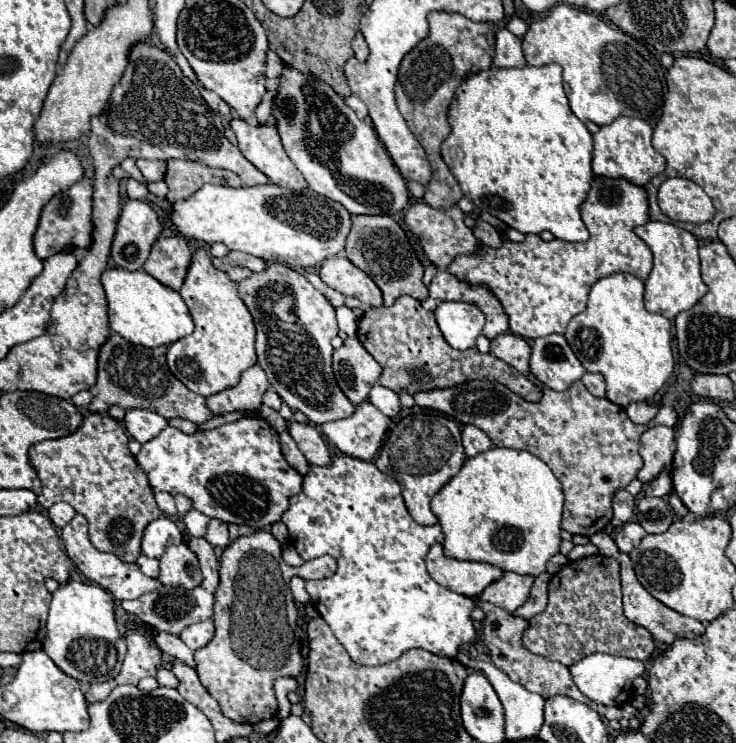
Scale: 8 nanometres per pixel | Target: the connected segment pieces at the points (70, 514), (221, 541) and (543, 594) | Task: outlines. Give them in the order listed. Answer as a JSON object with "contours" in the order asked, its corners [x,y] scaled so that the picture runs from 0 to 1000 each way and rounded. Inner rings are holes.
{"contours":[[[[79,676],[71,684],[65,684],[65,694],[68,694],[68,700],[71,700],[71,705],[76,711],[87,711],[103,694],[103,689],[101,689],[101,684],[95,678]]],[[[285,700],[283,705],[283,716],[277,721],[288,735],[296,735],[296,738],[307,738],[313,732],[313,724],[310,724],[310,705],[304,705],[302,700]]],[[[739,770],[728,778],[726,789],[723,789],[723,799],[717,805],[717,810],[712,816],[707,816],[698,829],[707,829],[707,832],[723,832],[728,826],[734,826],[739,818],[742,818],[742,810],[745,810],[745,783],[747,783],[747,773]]]]}

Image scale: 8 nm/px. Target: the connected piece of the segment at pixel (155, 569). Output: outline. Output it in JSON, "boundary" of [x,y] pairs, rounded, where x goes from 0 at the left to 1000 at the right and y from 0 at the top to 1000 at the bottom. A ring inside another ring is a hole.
{"boundary":[[[190,746],[190,748],[188,748],[188,754],[185,754],[185,759],[188,759],[188,764],[190,764],[190,767],[193,767],[198,775],[204,775],[204,778],[215,778],[215,773],[217,773],[215,754],[201,751],[201,748]]]}

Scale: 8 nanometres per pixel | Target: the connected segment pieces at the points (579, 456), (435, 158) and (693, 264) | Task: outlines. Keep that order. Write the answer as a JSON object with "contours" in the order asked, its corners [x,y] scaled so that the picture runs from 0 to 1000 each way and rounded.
{"contours":[[[[693,447],[674,452],[674,458],[666,463],[666,476],[701,495],[736,525],[736,538],[731,544],[696,533],[690,522],[671,514],[630,514],[603,525],[568,528],[563,538],[571,549],[601,555],[625,571],[649,573],[663,584],[671,600],[717,606],[742,622],[761,646],[769,668],[764,713],[802,724],[829,705],[834,662],[851,657],[872,630],[872,616],[867,611],[870,587],[889,573],[916,573],[921,560],[916,549],[902,546],[880,571],[861,571],[848,549],[823,536],[804,533],[788,511],[766,528],[750,528],[717,501],[720,474],[720,463],[707,452],[696,452]]],[[[603,13],[584,16],[579,27],[584,32],[582,48],[563,67],[557,67],[543,86],[537,113],[537,133],[541,148],[546,151],[565,188],[579,202],[579,210],[587,223],[587,242],[579,248],[576,272],[587,280],[611,280],[622,275],[622,269],[628,266],[628,256],[598,210],[598,194],[611,180],[609,145],[614,140],[620,118],[628,113],[630,105],[663,94],[668,89],[671,46],[677,35],[647,32],[633,22]]],[[[880,299],[875,304],[864,304],[861,315],[886,336],[889,361],[878,377],[875,409],[880,420],[891,420],[916,431],[918,423],[938,417],[959,393],[959,382],[951,377],[951,347],[948,347],[948,323],[908,299]]]]}

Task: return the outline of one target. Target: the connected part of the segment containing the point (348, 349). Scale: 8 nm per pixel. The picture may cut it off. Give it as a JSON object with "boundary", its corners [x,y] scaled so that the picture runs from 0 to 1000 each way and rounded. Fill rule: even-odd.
{"boundary":[[[484,452],[470,455],[467,463],[454,471],[451,493],[462,525],[473,533],[478,544],[500,538],[500,528],[519,503],[516,490],[497,474]]]}

